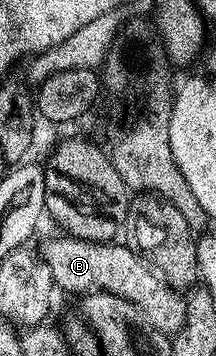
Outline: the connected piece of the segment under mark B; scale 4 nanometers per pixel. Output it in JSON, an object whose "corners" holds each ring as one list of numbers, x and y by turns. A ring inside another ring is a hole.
{"corners":[[56,234,39,248,39,254,43,262,47,262,47,270,51,270,51,278,58,289,65,292,77,292,84,294,87,292,106,292,115,294,119,298,127,298,143,315,159,330,164,336,174,337,181,331,183,322,187,318,187,306,185,296,178,289,173,288,128,243,125,242,106,242,96,244,90,240,81,240,78,236,68,234]]}

